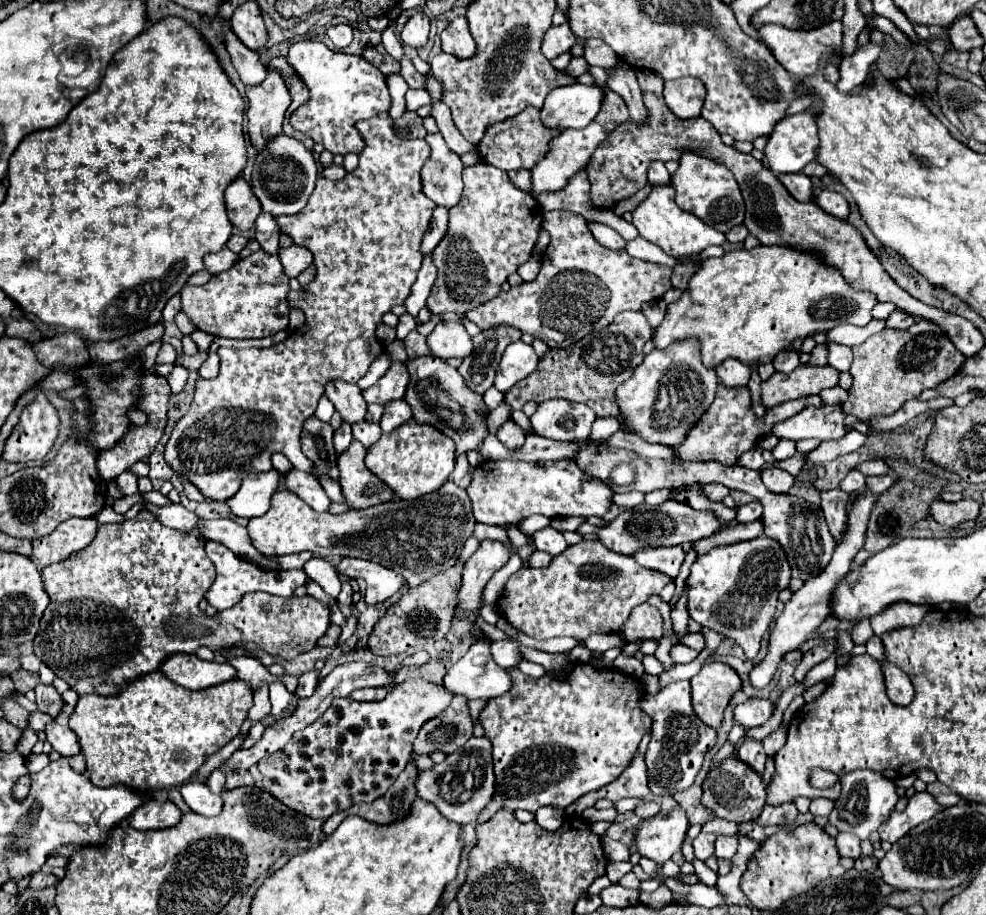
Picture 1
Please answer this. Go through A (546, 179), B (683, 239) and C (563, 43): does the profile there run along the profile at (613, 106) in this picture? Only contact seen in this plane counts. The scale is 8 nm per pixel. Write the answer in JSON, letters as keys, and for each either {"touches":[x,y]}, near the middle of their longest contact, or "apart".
{"A":{"touches":[602,125]},"B":"apart","C":"apart"}

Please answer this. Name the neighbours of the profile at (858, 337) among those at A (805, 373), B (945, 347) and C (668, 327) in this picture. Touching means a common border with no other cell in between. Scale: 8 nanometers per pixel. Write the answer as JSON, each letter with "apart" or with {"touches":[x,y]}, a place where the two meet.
{"A":"apart","B":{"touches":[868,338]},"C":{"touches":[849,323]}}

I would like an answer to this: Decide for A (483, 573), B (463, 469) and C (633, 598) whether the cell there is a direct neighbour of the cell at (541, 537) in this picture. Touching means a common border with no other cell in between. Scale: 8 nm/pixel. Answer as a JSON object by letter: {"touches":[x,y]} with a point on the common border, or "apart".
{"A":"apart","B":"apart","C":{"touches":[561,552]}}

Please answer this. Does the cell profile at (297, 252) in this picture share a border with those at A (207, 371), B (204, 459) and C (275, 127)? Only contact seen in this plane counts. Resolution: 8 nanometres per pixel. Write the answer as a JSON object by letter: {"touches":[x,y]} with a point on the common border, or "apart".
{"A":"apart","B":{"touches":[306,248]},"C":"apart"}

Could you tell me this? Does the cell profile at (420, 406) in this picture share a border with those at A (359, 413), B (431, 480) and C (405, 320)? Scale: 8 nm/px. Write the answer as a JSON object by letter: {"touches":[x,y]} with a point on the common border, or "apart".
{"A":"apart","B":{"touches":[439,430]},"C":"apart"}

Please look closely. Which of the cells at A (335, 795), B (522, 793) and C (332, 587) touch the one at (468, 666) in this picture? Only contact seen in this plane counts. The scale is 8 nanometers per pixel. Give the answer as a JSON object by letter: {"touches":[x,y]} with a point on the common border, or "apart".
{"A":{"touches":[447,689]},"B":{"touches":[507,689]},"C":"apart"}

